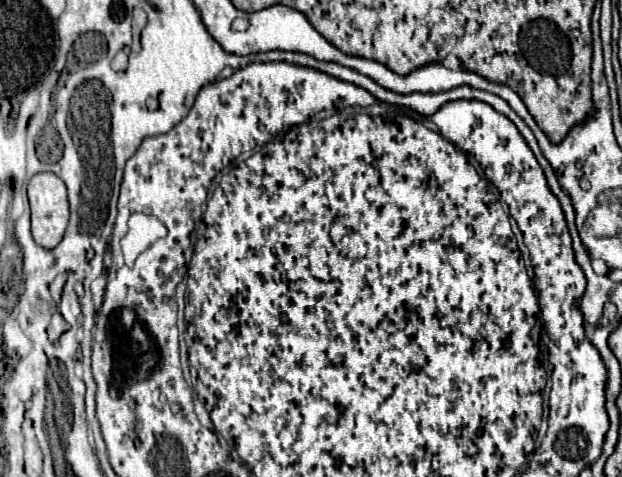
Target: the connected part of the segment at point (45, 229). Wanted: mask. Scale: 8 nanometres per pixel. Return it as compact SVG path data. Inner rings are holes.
M36 173L28 181L34 241L46 249L56 247L68 225L66 185L56 173Z

